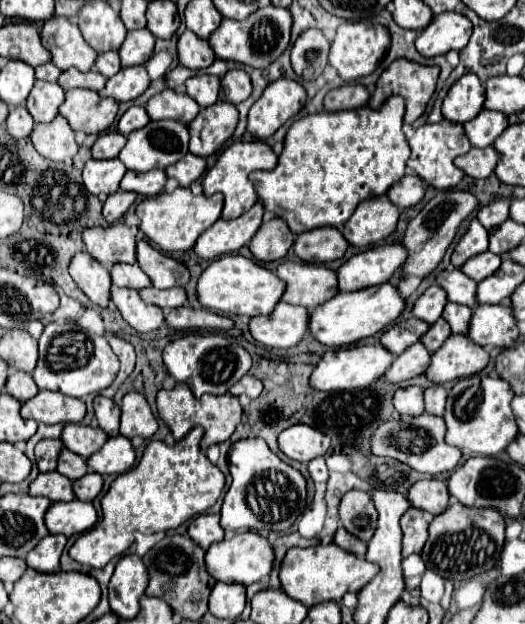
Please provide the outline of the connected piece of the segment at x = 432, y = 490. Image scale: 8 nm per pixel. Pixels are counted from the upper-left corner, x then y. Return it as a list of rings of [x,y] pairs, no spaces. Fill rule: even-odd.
[[[437,478],[415,482],[405,496],[409,498],[411,506],[415,506],[419,510],[425,510],[433,516],[441,514],[449,506],[447,486],[445,486],[445,482],[441,482]]]

